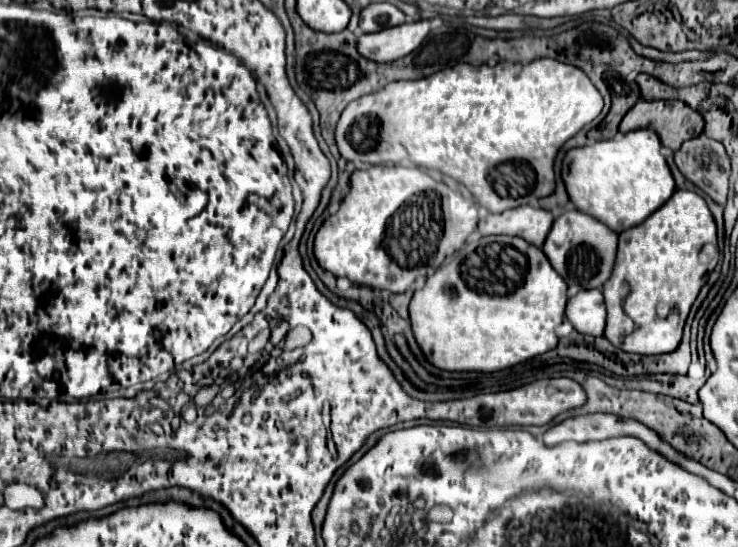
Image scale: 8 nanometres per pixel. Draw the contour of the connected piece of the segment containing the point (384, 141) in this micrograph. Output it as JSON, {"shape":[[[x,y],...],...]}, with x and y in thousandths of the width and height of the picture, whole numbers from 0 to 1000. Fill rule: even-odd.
{"shape":[[[726,108],[715,119],[705,119],[705,115],[688,115],[680,112],[669,122],[661,119],[650,119],[650,122],[640,122],[634,115],[621,115],[615,122],[599,126],[577,144],[566,144],[566,148],[534,148],[528,155],[523,155],[520,163],[493,174],[485,185],[477,185],[458,218],[453,250],[455,250],[455,265],[458,276],[466,291],[472,294],[491,294],[499,302],[515,302],[515,298],[545,298],[545,294],[556,294],[566,305],[577,305],[577,309],[591,309],[599,320],[607,320],[612,327],[618,327],[623,338],[629,338],[642,364],[648,367],[648,375],[659,378],[664,389],[680,389],[686,382],[696,382],[705,375],[718,375],[721,367],[732,364],[732,360],[743,360],[751,349],[751,287],[756,280],[756,272],[772,254],[778,250],[794,225],[805,221],[816,203],[816,174],[810,170],[810,163],[802,155],[802,148],[797,144],[797,137],[778,122],[778,119],[767,119],[759,115],[753,108]]]}

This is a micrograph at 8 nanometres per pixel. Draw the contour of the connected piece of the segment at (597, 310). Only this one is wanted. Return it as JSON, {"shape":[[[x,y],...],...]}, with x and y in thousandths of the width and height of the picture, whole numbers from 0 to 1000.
{"shape":[[[813,528],[783,532],[767,554],[767,583],[783,609],[813,616],[821,590],[821,561]]]}

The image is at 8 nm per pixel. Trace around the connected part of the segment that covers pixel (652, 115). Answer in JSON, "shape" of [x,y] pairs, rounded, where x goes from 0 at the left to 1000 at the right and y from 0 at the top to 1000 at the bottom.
{"shape":[[[864,185],[843,218],[840,225],[840,243],[854,243],[862,236],[883,236],[892,243],[894,258],[900,269],[916,276],[927,258],[940,254],[951,243],[954,221],[951,210],[940,207],[930,188],[924,185]]]}

